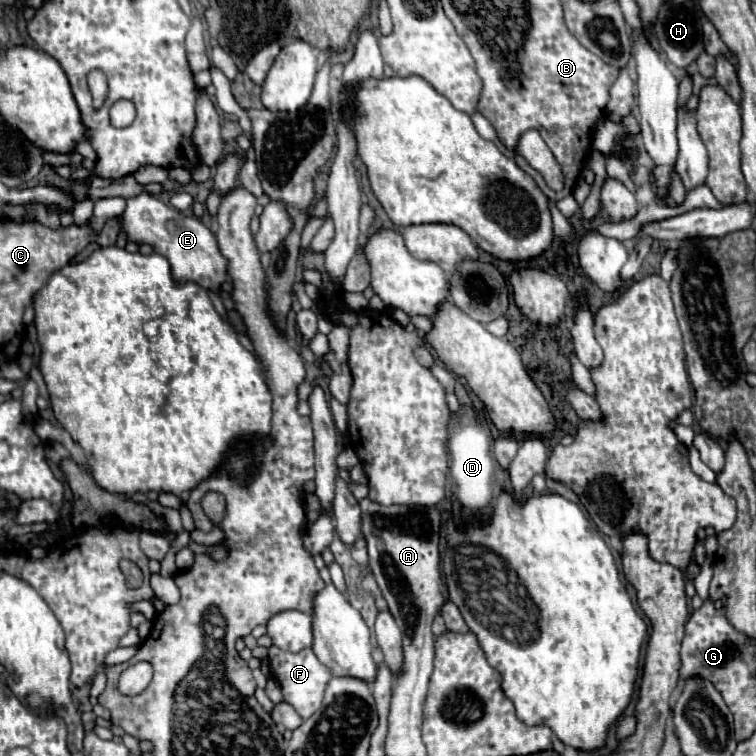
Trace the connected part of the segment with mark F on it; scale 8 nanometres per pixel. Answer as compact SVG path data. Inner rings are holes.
M269 646L267 658L271 662L271 674L275 676L275 680L283 690L283 700L289 702L303 720L313 716L321 706L323 690L331 678L331 670L313 654L311 648L303 648L301 652L285 652L279 650L277 646Z

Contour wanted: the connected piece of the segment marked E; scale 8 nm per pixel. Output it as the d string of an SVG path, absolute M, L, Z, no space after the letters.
M141 190L137 196L127 200L127 208L121 214L125 218L125 226L121 226L131 242L151 244L155 254L165 256L173 266L173 276L181 282L181 278L189 278L191 282L201 282L201 286L219 290L219 284L227 278L227 260L217 248L213 232L199 222L197 218L189 218L173 206L163 204L151 192Z

